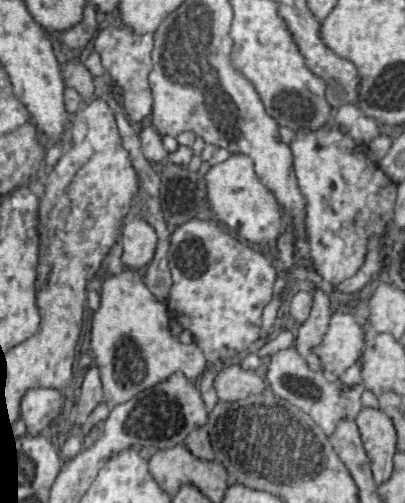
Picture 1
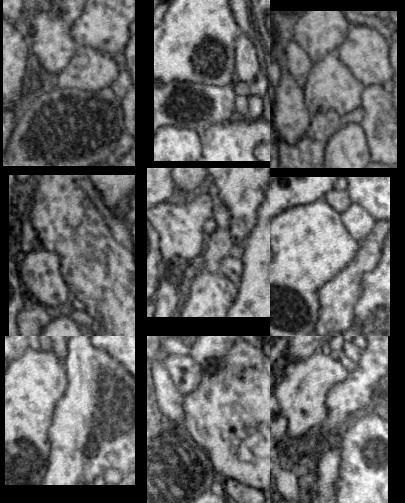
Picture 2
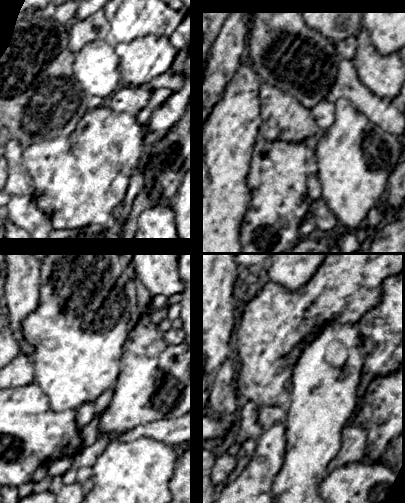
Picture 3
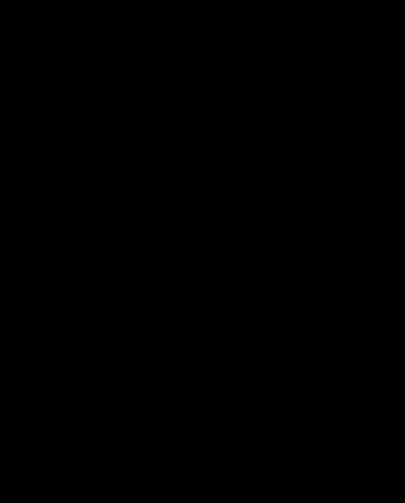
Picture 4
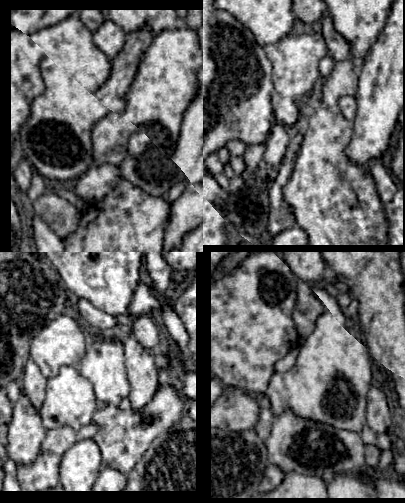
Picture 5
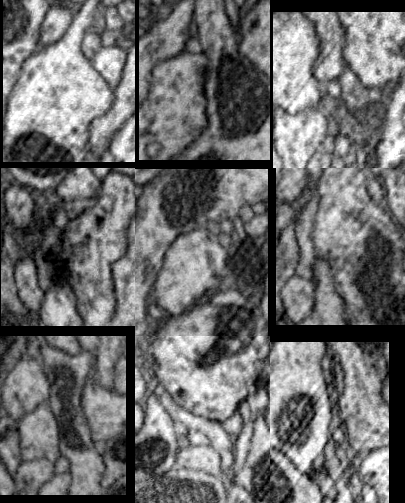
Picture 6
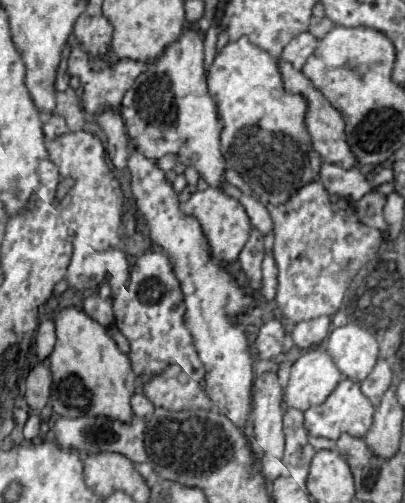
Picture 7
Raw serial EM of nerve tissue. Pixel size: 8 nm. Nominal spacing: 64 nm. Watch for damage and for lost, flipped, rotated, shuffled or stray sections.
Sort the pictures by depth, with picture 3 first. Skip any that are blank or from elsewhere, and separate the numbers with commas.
3, 7, 2, 5, 1, 6

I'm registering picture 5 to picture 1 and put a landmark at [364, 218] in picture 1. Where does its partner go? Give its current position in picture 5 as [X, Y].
[80, 252]

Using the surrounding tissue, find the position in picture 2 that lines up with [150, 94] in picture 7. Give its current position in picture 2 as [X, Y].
[125, 403]

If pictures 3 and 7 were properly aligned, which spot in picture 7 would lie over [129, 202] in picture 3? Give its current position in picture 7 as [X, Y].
[263, 242]

